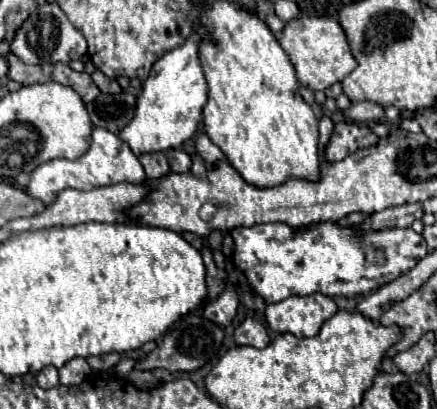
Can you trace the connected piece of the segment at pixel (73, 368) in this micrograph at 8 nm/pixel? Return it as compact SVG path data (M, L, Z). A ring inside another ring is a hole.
M74 357L72 361L68 361L66 365L62 365L60 369L58 369L58 373L60 373L60 383L62 385L78 385L78 383L82 383L88 375L90 375L90 365L86 363L86 359L82 359L82 357Z

